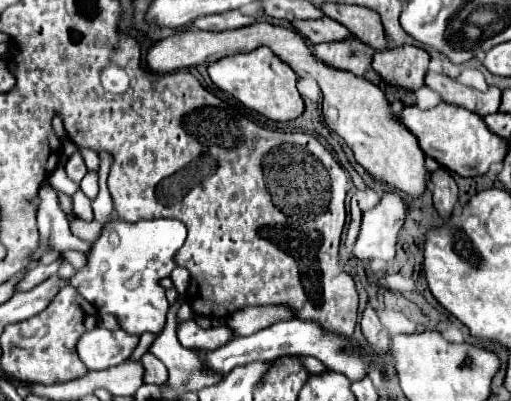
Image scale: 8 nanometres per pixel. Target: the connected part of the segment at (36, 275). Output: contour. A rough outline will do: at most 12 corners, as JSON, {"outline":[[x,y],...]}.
{"outline":[[60,261],[46,267],[32,267],[18,283],[18,291],[28,291],[56,275]]}

